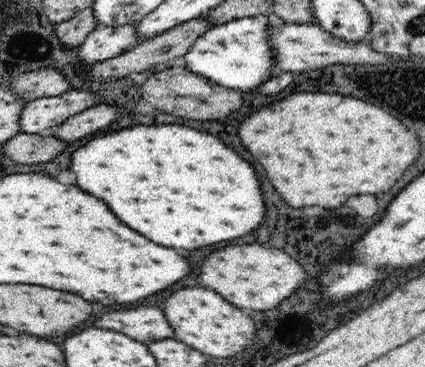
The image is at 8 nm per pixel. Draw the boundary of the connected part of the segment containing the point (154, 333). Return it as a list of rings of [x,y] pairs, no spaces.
[[[150,306],[108,312],[108,314],[102,314],[100,318],[96,318],[92,324],[96,328],[106,328],[106,330],[116,330],[116,332],[128,334],[130,338],[134,338],[138,342],[174,338],[172,328],[166,322],[162,310],[150,308]]]

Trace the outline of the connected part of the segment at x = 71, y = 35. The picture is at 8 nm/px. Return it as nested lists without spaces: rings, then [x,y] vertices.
[[[90,7],[81,10],[70,20],[56,23],[54,30],[56,30],[57,38],[62,40],[64,46],[78,47],[96,25],[96,19],[94,19],[93,14],[94,9]]]

